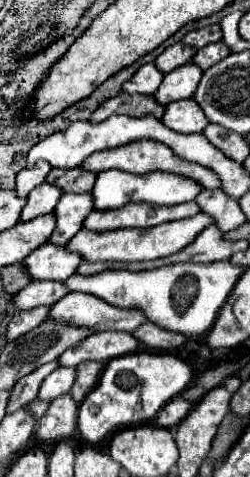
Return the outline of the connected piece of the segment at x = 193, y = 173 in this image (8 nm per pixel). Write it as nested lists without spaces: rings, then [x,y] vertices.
[[[133,141],[129,145],[121,145],[121,149],[107,149],[101,153],[93,153],[93,157],[85,159],[83,167],[89,171],[97,171],[97,173],[107,171],[107,169],[121,169],[121,171],[129,171],[129,173],[137,173],[137,175],[143,175],[149,171],[169,171],[169,173],[179,173],[179,175],[185,175],[185,177],[199,181],[203,185],[203,189],[221,187],[221,179],[217,173],[211,173],[207,167],[185,161],[183,157],[175,157],[175,153],[159,141]]]

